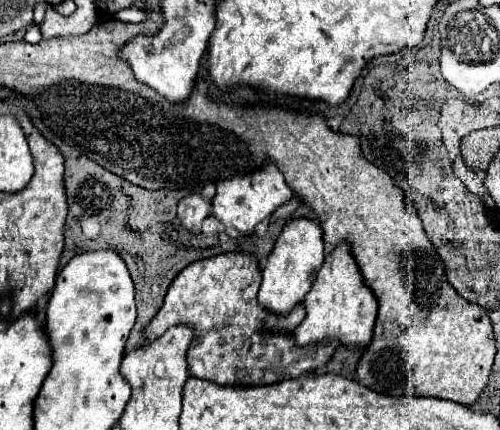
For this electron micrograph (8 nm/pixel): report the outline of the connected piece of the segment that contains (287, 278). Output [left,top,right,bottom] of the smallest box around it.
[258,217,324,315]

